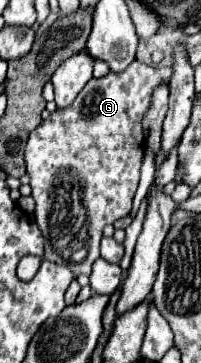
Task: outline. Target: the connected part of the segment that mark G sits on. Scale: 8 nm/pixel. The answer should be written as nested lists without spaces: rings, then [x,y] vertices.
[[[134,60],[134,64],[120,74],[108,72],[102,78],[88,80],[68,108],[54,110],[48,120],[30,132],[24,156],[26,170],[30,174],[32,198],[36,200],[36,224],[42,230],[46,244],[46,260],[68,266],[74,274],[90,274],[92,264],[100,258],[98,248],[102,240],[102,228],[130,214],[144,158],[140,120],[150,106],[152,88],[168,78],[170,68],[152,68]]]

